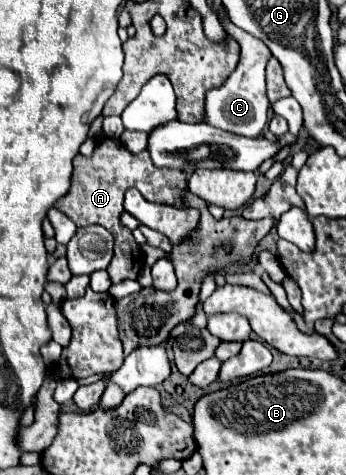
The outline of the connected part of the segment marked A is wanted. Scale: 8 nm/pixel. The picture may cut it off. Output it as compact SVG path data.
M104 138L102 142L96 142L94 154L90 158L78 154L74 158L74 172L72 172L72 186L66 196L54 202L54 208L64 212L70 220L76 222L76 226L88 226L88 224L100 224L108 228L114 238L114 258L108 266L108 274L112 282L122 280L136 280L140 266L136 264L136 242L132 242L130 232L122 226L120 214L124 212L124 194L128 188L138 188L140 194L146 200L152 202L168 202L168 206L184 208L184 192L188 190L188 178L182 170L172 168L156 168L152 164L152 158L148 150L140 154L132 154L126 150L126 146L120 140Z

